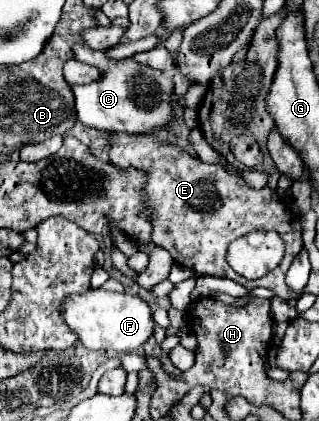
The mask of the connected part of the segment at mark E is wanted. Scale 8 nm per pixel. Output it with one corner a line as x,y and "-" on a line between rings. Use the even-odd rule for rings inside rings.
110,134
108,136
110,142
110,160
114,162
114,166
118,168
144,168
148,172
148,184
146,184
146,206
154,212
154,232
152,232
152,242
164,250
168,250
172,254
172,258
182,264
188,266
192,270
196,270
198,276
216,276
216,278
230,278
236,280
240,284
244,284
246,288
254,288
254,286
264,286
270,288
278,294
278,298
288,300
296,294
288,294
288,286
284,282
284,274
290,268
292,260
296,258
296,254
300,252
300,242
302,242
302,228
300,228
300,220
298,216
288,208
284,208
284,204
274,196
274,192
270,188
262,188
262,190
252,190
248,188
248,184
240,178
240,176
232,176
228,174
224,168
220,166
210,166
204,164
202,160
198,160
196,156
190,156
188,152
184,152
182,148
170,144
168,140
160,140
154,136
128,136
128,134
-
254,230
276,230
280,234
280,238
286,244
286,256
284,256
284,266
278,266
271,272
256,280
246,280
244,276
238,276
226,262
226,248
232,240
254,232

